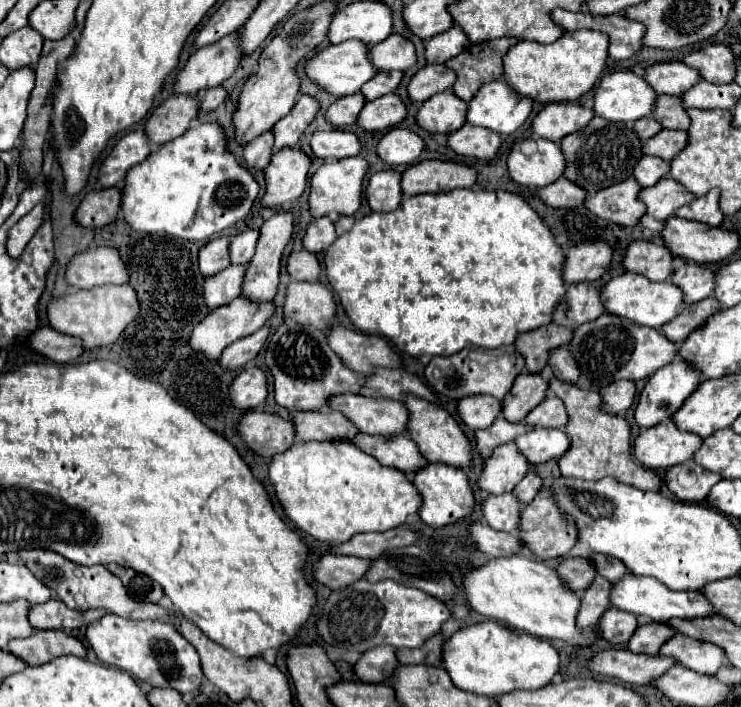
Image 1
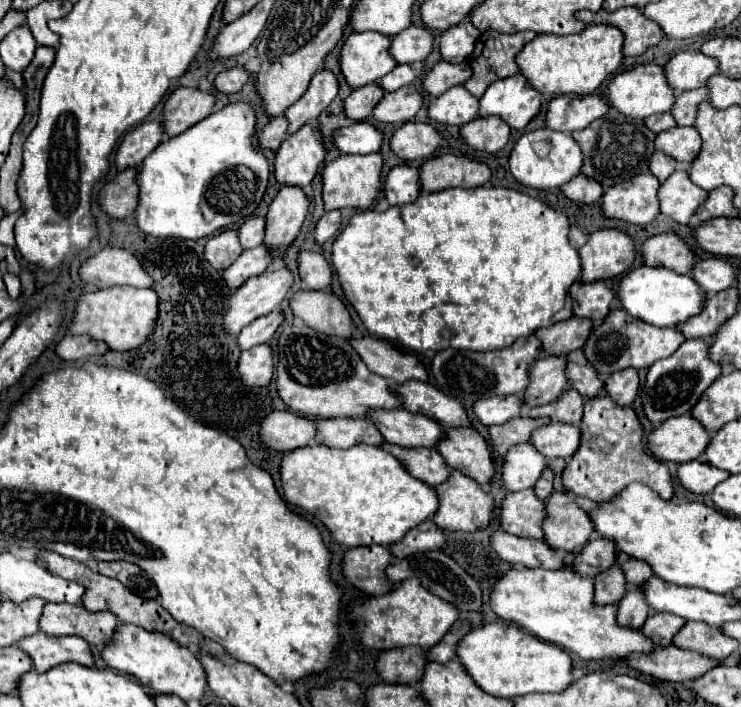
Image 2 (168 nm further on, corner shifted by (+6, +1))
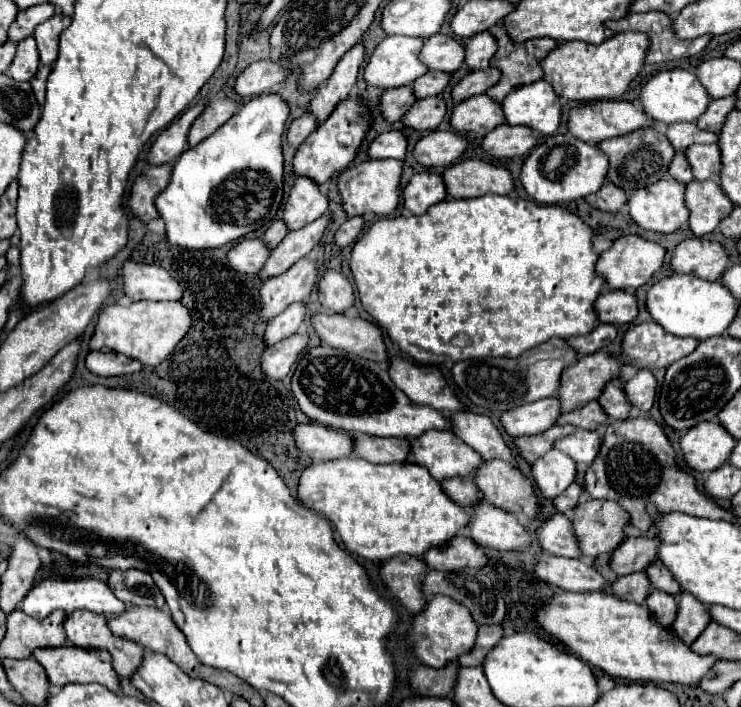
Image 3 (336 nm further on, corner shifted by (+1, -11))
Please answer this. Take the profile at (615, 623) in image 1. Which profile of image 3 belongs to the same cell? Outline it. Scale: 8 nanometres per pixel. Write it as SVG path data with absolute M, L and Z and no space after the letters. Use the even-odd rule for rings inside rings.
M652 590L652 594L646 598L646 604L652 612L652 618L656 618L664 628L670 628L674 622L674 616L678 612L678 604L676 598L666 594L666 592L658 592Z

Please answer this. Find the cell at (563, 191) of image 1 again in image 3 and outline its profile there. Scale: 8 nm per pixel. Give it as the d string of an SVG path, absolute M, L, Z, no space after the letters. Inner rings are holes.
M606 182L602 190L586 196L586 200L602 212L618 212L626 204L626 192L622 188L618 188L616 184Z

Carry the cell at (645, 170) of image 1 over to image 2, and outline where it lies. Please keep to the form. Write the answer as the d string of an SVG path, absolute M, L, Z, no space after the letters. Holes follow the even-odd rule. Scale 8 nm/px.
M655 152L651 156L651 160L649 160L649 170L651 170L653 176L657 176L657 180L665 182L673 174L673 170L675 170L673 158L667 156L667 154L663 154L663 152Z

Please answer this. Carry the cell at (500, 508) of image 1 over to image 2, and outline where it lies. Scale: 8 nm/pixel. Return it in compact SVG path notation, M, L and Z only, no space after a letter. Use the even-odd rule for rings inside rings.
M533 490L511 492L501 502L499 522L501 528L513 536L523 538L543 538L541 522L545 518L545 506L535 498Z

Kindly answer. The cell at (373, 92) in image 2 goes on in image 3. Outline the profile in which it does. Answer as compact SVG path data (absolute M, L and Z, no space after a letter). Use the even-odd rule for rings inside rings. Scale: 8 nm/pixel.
M398 86L398 88L390 88L386 90L386 94L382 96L382 114L386 120L396 122L402 120L404 112L410 110L410 106L416 102L418 98L414 96L412 86Z

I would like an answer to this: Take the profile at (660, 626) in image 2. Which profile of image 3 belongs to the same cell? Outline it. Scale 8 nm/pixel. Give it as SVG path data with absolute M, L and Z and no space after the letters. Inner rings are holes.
M682 592L678 604L678 616L672 624L672 630L678 638L682 638L688 646L700 636L700 632L710 624L710 612L706 612L706 604L694 600L690 592Z

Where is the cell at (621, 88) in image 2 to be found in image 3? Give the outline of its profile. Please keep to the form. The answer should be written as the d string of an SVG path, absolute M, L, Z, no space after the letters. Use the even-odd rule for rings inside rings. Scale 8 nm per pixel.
M664 70L656 76L652 76L646 86L642 88L642 108L644 112L654 118L660 124L672 124L672 122L696 122L702 112L706 112L710 104L710 96L706 88L702 88L702 82L696 78L696 74L688 70Z

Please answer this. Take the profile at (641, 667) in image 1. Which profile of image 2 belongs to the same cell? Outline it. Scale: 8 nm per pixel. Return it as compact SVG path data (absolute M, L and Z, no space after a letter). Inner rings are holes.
M677 646L657 648L657 652L649 652L649 656L627 656L625 662L631 670L667 682L689 682L721 664Z

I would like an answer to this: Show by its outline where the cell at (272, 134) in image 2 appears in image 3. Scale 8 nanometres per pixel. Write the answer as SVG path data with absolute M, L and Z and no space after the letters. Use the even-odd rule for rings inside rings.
M304 112L300 118L296 118L288 128L288 142L298 148L314 130L316 130L316 118L310 112Z

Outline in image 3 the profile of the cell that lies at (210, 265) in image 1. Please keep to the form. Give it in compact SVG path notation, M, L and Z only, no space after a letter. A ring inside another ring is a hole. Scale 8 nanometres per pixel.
M258 236L244 238L228 250L228 264L242 274L256 274L262 270L262 264L270 258L270 248Z

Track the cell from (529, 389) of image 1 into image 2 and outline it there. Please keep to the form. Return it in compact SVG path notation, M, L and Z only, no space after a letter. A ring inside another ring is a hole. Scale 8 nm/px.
M545 356L541 360L535 360L529 366L529 388L525 388L525 404L531 406L543 406L559 398L559 394L569 386L565 378L565 358L559 356Z

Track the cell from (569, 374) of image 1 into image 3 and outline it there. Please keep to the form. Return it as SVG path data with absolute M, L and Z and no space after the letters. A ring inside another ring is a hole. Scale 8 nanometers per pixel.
M608 382L604 392L602 392L602 396L598 398L598 402L602 404L602 408L606 410L606 414L610 416L612 422L630 418L632 404L630 404L630 400L626 400L626 392L624 392L622 384Z

